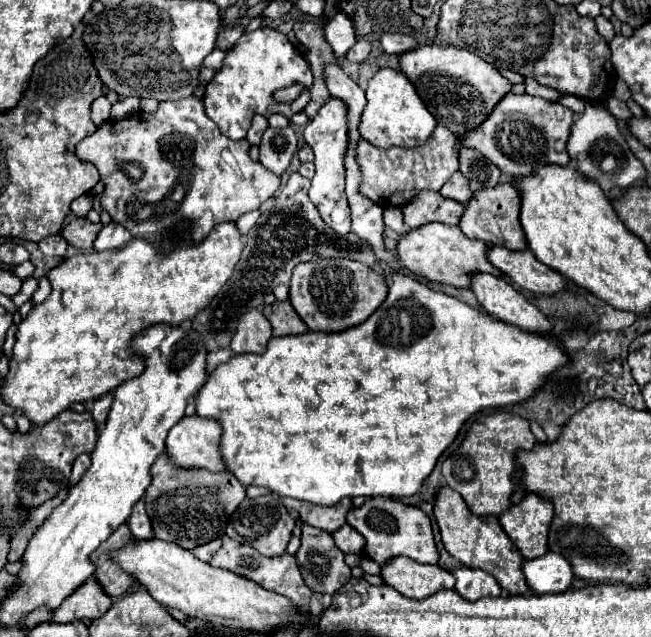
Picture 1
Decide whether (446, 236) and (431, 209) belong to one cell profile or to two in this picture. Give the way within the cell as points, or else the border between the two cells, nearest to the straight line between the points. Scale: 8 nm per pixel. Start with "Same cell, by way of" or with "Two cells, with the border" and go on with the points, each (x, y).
Two cells, with the border (410, 230), (419, 230), (421, 227), (427, 226), (429, 223), (434, 222), (442, 223), (445, 225), (458, 226)

